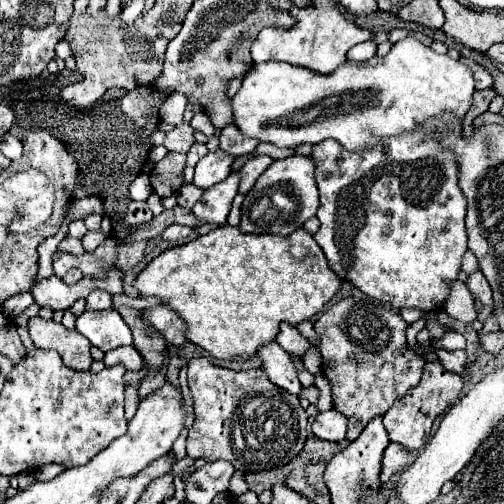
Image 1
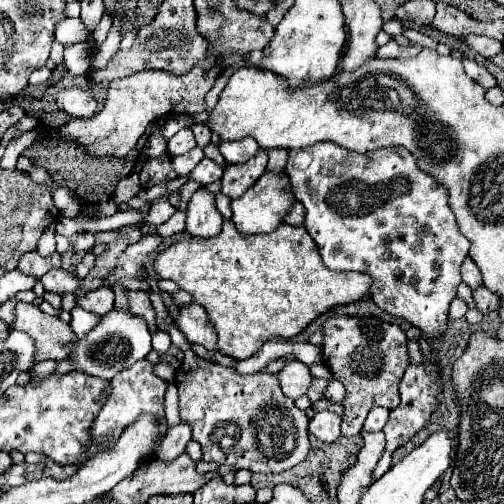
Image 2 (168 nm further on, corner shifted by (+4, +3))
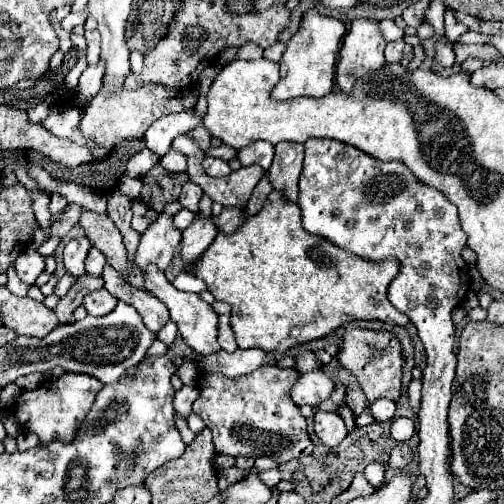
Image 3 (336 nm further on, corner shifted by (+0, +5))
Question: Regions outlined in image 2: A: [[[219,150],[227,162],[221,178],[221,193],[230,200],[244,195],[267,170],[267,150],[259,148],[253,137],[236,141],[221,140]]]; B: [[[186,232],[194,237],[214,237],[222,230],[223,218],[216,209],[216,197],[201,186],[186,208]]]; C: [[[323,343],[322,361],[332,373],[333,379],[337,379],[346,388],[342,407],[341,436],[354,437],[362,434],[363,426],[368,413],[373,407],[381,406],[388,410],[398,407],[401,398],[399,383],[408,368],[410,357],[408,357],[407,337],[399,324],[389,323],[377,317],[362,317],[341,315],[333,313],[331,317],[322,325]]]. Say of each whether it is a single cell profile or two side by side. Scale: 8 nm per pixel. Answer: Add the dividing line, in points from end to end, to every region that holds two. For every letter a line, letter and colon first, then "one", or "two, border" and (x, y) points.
A: two, border (259, 148), (251, 157), (243, 162), (227, 164)
B: one
C: one

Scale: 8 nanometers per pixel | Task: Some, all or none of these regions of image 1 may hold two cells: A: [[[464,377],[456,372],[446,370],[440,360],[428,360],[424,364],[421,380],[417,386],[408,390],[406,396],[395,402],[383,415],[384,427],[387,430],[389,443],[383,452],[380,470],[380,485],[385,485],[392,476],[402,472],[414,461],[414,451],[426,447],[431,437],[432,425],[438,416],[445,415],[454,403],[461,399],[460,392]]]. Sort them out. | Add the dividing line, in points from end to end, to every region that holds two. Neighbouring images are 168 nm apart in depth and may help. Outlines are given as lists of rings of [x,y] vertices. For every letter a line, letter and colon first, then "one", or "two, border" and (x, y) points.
A: two, border (389, 441), (396, 441), (406, 450), (413, 452)

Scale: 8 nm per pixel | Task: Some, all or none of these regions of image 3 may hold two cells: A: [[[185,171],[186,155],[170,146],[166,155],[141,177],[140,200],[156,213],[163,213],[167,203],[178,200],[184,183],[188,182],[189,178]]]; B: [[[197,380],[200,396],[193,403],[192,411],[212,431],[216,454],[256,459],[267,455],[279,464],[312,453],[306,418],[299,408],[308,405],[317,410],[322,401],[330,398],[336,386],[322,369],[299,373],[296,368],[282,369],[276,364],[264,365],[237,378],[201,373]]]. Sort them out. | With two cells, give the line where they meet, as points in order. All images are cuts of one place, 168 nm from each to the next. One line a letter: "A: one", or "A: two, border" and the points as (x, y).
A: two, border (158, 162), (171, 172), (184, 172)
B: two, border (301, 373), (289, 390), (290, 398), (299, 407)

